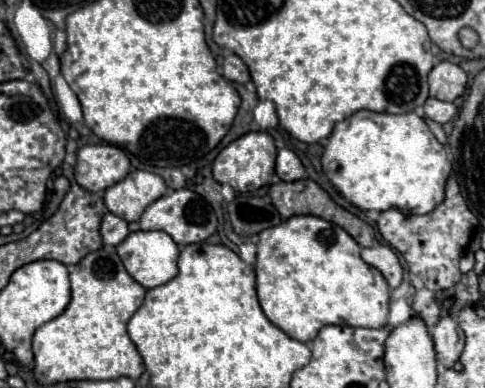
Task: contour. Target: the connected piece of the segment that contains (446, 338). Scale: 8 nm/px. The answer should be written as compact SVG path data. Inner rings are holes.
M446 299L442 303L440 321L432 327L432 339L434 339L438 359L442 359L446 367L452 367L464 349L464 333L460 325L450 317L452 303L454 303L452 299Z

